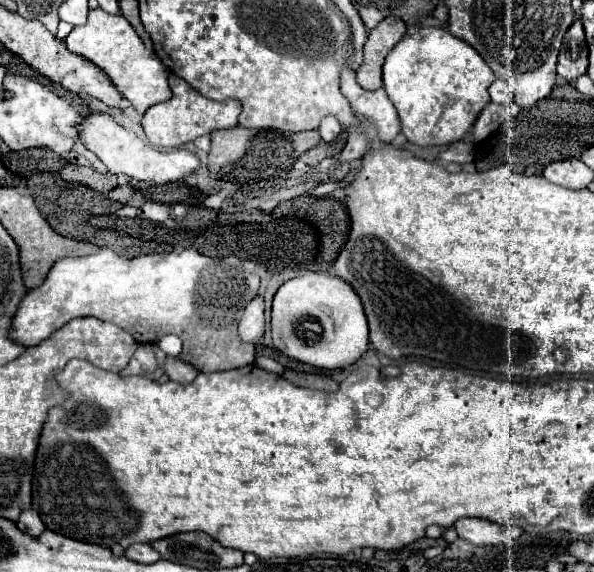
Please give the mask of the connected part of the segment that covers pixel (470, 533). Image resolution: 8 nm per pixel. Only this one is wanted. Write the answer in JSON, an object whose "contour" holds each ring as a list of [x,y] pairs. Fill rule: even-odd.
{"contour":[[[462,518],[454,524],[458,538],[470,542],[472,546],[502,546],[512,540],[512,530],[486,520]]]}

